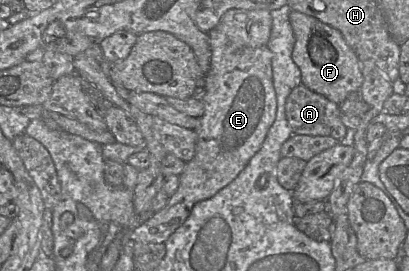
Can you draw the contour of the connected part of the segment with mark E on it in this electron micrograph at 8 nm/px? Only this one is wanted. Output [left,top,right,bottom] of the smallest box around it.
[128,28,276,243]

